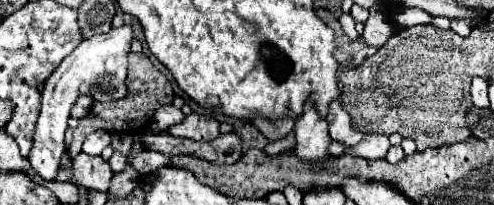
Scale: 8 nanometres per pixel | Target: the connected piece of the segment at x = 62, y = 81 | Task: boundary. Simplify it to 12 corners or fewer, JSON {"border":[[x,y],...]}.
{"border":[[132,28],[92,36],[44,82],[34,172],[56,182],[80,96],[128,94]]}

